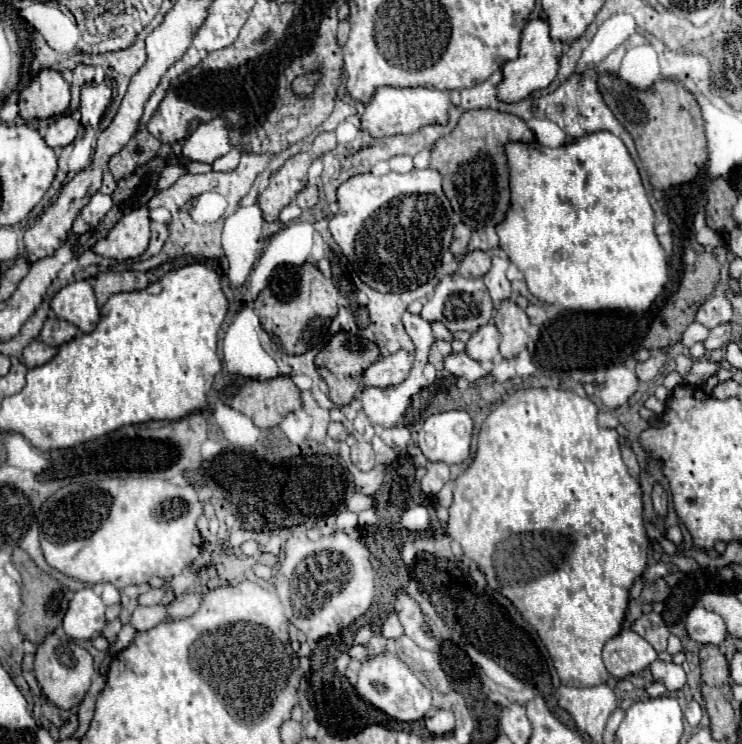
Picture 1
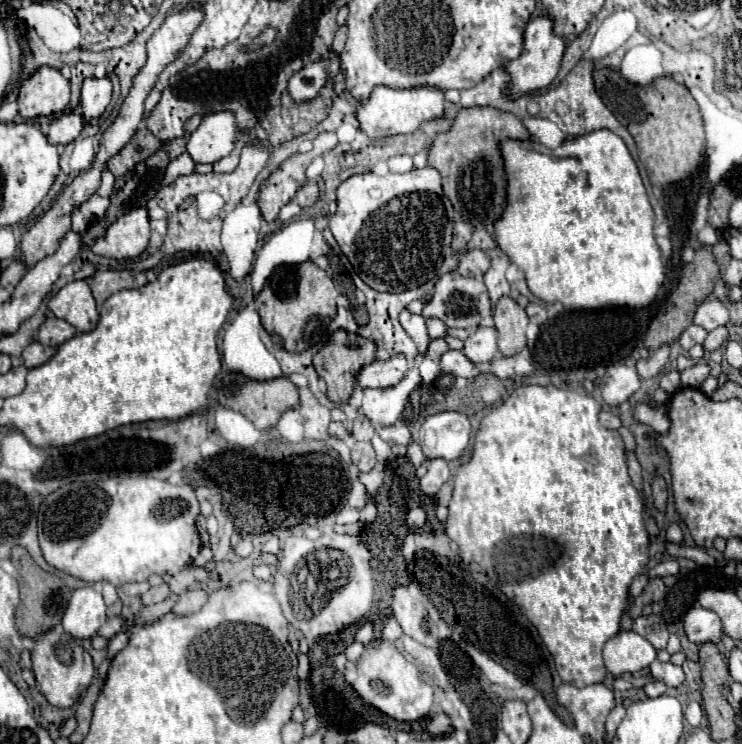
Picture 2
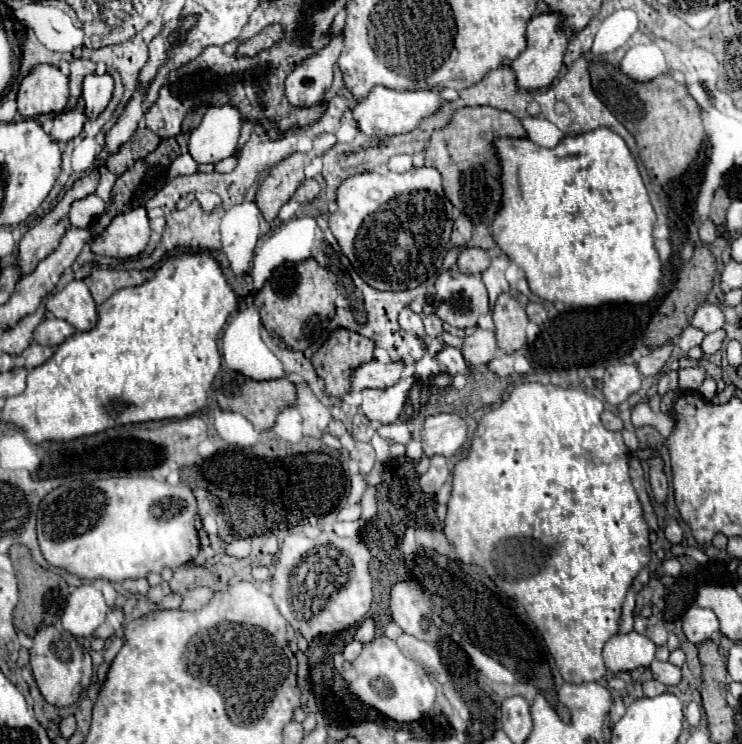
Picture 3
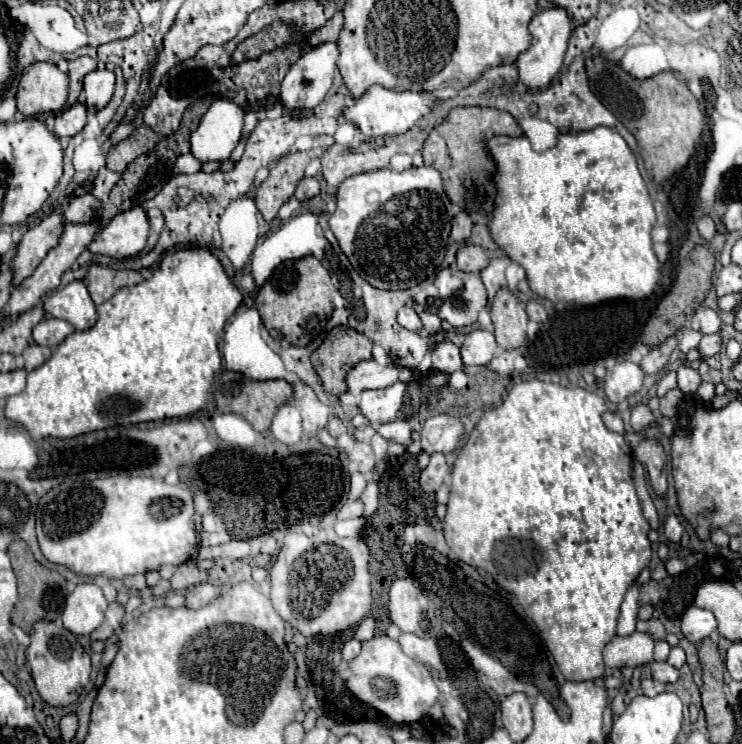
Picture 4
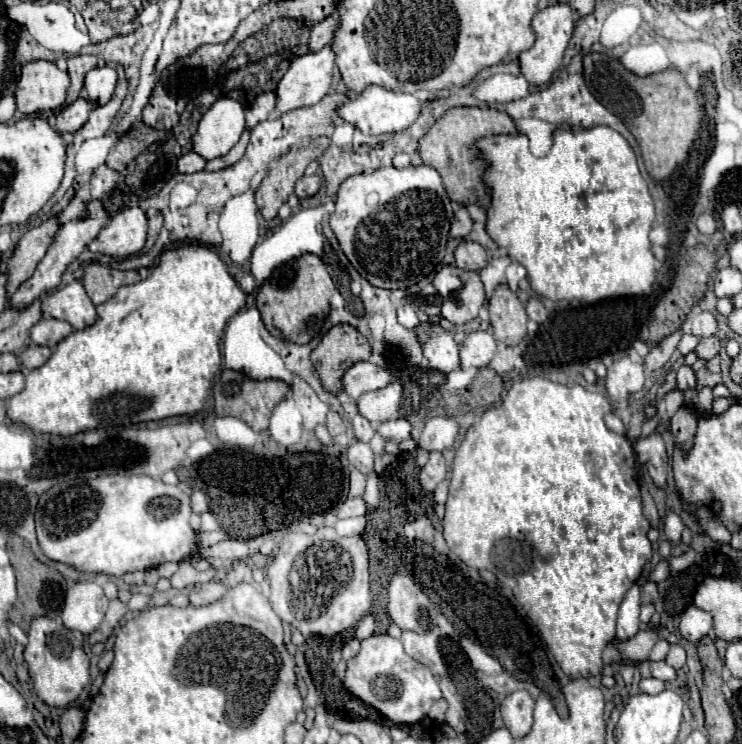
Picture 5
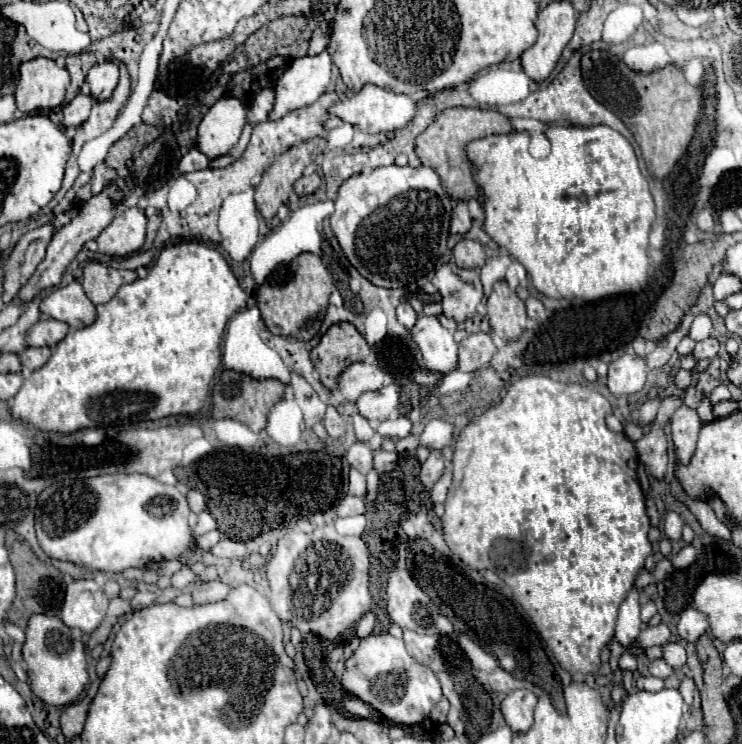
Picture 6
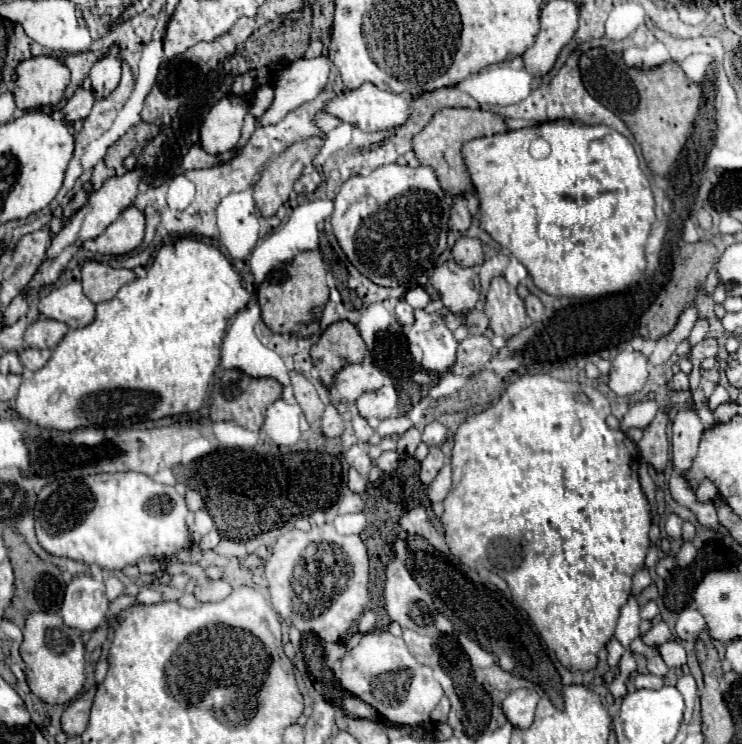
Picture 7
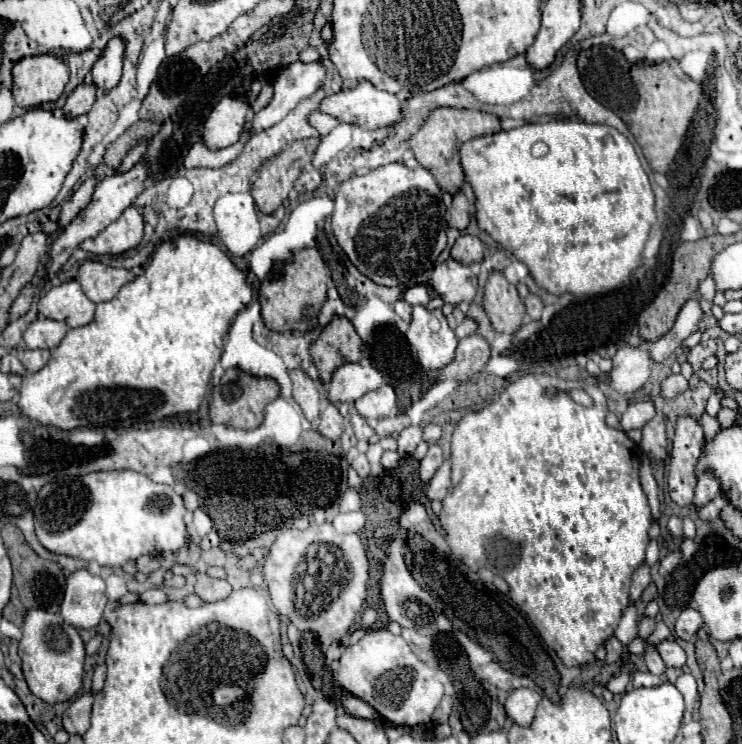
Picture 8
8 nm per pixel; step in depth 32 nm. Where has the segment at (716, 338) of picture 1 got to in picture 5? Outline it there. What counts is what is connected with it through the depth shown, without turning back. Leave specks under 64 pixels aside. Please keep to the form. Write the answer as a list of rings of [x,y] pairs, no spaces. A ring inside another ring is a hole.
[[[710,336],[710,338],[700,340],[694,352],[696,352],[696,356],[698,356],[698,358],[710,360],[710,358],[714,358],[714,356],[718,354],[718,350],[720,350],[720,340],[718,340],[716,336]]]

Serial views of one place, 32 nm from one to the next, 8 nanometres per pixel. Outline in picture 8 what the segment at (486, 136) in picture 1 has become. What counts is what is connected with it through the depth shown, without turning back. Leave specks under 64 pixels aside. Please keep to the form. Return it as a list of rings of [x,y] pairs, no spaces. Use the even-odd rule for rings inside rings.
[[[438,108],[426,118],[422,128],[408,140],[408,146],[414,152],[416,160],[432,172],[438,186],[442,190],[448,190],[450,194],[454,194],[460,188],[460,184],[464,182],[464,172],[460,168],[460,156],[458,156],[460,144],[464,144],[466,140],[472,140],[476,136],[492,134],[492,132],[498,132],[498,130],[500,130],[500,120],[492,114],[486,114],[486,112],[480,112],[480,110]]]

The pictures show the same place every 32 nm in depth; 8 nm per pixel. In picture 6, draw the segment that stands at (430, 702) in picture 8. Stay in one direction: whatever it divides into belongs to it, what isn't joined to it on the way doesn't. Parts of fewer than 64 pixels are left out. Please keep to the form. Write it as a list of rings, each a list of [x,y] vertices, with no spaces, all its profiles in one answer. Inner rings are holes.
[[[370,634],[360,640],[360,646],[354,650],[350,658],[344,660],[342,686],[374,706],[380,714],[384,714],[394,724],[418,724],[430,716],[430,710],[442,698],[440,682],[428,666],[418,664],[408,652],[400,638],[384,634]]]

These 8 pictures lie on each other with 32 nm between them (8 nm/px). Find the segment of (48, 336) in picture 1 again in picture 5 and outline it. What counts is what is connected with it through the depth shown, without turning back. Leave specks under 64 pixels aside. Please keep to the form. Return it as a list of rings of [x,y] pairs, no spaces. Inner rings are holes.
[[[42,318],[36,326],[32,326],[30,340],[36,346],[48,346],[50,350],[54,350],[56,344],[64,340],[64,336],[68,336],[68,332],[72,332],[72,326],[68,322],[56,318]]]

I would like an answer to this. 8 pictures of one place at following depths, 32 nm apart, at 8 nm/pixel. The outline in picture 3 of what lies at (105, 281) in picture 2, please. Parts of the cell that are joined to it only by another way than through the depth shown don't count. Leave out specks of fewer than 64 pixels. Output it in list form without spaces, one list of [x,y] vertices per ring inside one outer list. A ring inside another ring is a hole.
[[[92,268],[90,276],[86,278],[86,284],[90,288],[90,294],[94,302],[100,306],[104,300],[108,300],[114,292],[126,286],[138,286],[146,278],[138,270],[112,270],[112,268]]]

